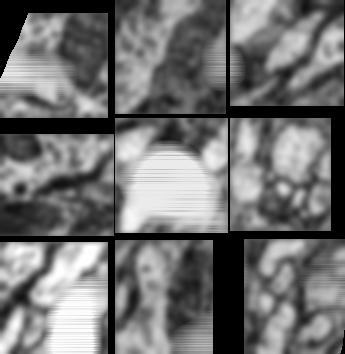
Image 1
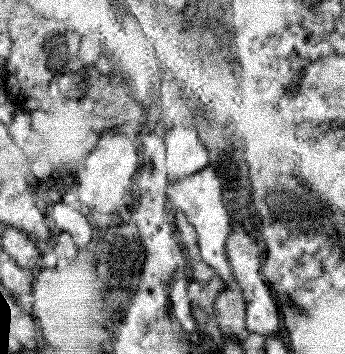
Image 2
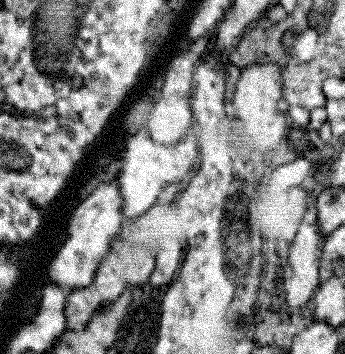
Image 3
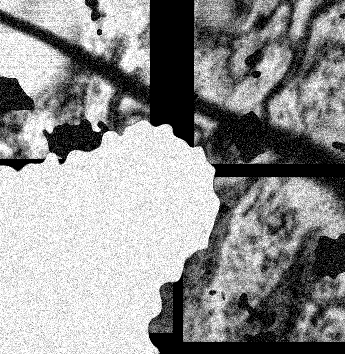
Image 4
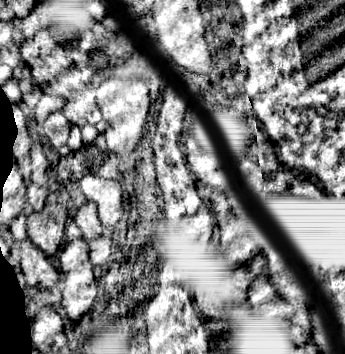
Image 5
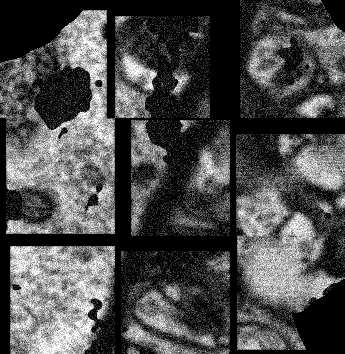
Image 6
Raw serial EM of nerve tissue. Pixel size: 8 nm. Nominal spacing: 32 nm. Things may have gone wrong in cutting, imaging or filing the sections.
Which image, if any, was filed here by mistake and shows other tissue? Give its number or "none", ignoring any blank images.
6

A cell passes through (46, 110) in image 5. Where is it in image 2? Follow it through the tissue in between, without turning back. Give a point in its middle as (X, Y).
(39, 120)

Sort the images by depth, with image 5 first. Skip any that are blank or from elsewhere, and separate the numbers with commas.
5, 1, 3, 4, 2

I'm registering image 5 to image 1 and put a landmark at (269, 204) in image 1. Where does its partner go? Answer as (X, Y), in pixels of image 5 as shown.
(98, 151)

